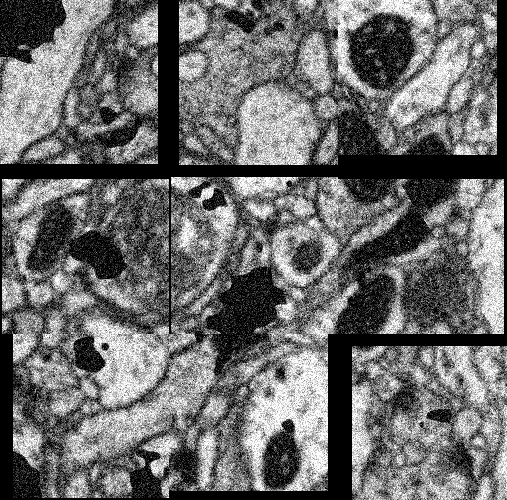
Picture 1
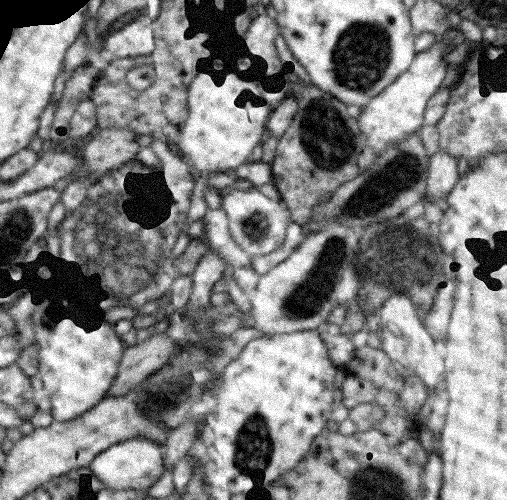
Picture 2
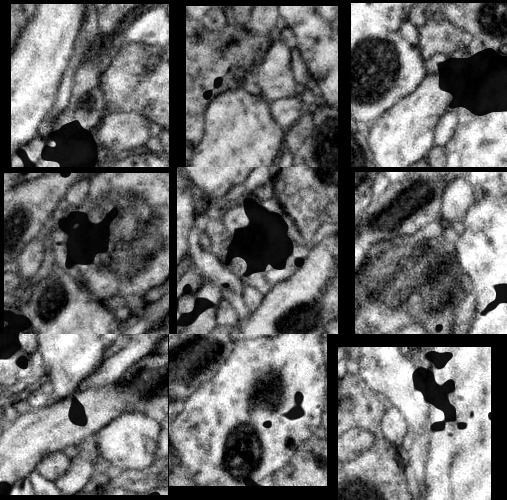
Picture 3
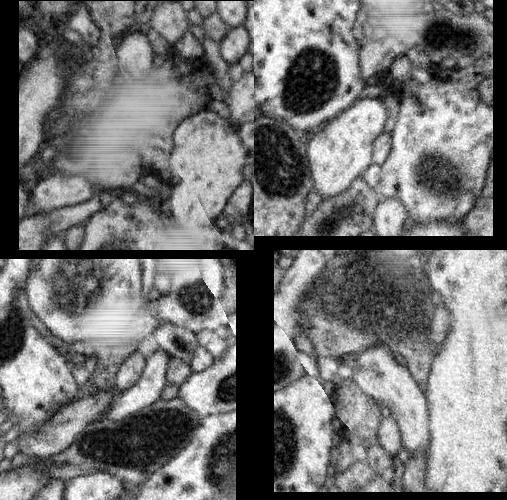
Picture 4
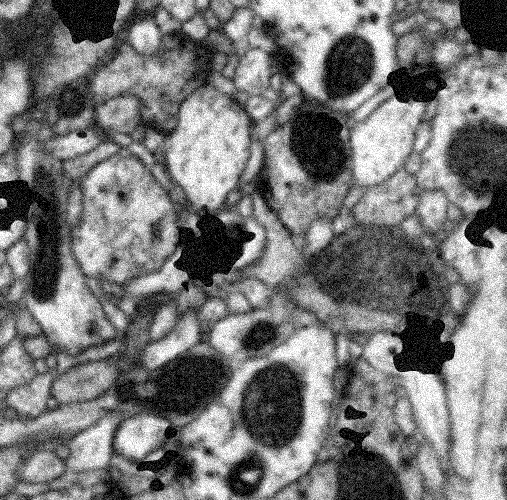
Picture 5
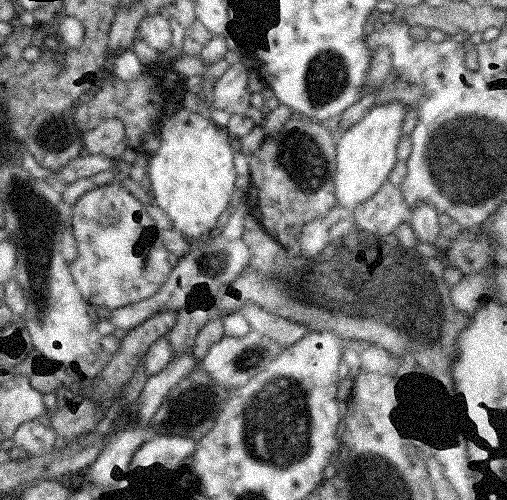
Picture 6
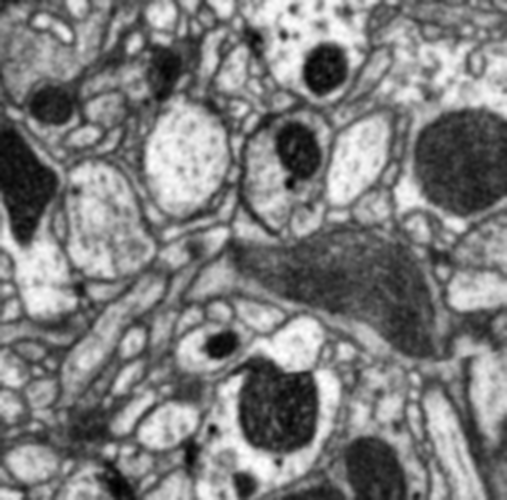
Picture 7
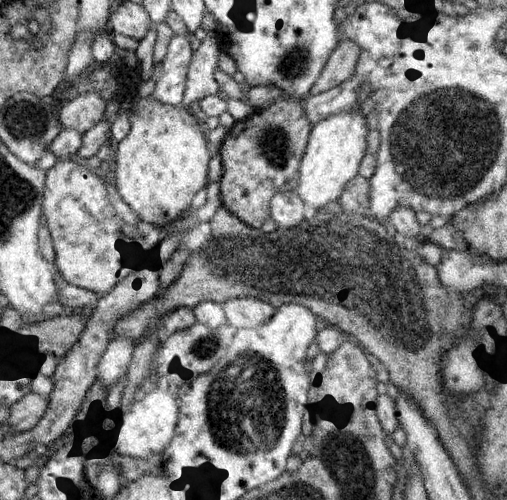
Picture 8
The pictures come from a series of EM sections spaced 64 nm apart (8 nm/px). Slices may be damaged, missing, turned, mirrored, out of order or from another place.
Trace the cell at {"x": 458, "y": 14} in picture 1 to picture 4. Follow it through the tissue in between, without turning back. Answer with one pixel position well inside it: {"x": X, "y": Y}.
{"x": 376, "y": 55}

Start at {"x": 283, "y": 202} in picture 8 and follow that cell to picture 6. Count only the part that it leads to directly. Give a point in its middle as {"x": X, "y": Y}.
{"x": 314, "y": 236}

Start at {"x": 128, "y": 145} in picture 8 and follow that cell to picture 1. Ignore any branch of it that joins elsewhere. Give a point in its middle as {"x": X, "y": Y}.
{"x": 278, "y": 130}

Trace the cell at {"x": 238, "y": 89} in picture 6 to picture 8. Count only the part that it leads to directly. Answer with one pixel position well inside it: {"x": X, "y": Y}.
{"x": 201, "y": 82}

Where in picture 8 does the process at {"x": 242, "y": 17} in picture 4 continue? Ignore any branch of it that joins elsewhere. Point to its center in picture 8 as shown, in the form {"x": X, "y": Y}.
{"x": 187, "y": 0}

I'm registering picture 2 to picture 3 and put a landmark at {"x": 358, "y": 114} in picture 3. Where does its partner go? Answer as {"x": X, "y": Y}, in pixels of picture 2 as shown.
{"x": 345, "y": 95}

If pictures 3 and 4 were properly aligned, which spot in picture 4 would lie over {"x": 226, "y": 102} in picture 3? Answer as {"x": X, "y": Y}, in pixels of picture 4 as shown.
{"x": 198, "y": 123}

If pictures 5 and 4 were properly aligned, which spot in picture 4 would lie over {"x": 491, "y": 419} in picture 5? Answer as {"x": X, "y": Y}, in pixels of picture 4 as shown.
{"x": 474, "y": 443}

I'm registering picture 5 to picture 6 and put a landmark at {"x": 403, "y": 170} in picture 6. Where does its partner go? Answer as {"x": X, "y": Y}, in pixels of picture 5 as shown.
{"x": 413, "y": 164}

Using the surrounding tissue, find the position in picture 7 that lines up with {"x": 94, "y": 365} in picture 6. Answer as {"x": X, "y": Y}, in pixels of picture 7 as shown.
{"x": 76, "y": 337}

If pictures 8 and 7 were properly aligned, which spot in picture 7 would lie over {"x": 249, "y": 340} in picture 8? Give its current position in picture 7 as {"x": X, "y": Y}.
{"x": 256, "y": 344}

